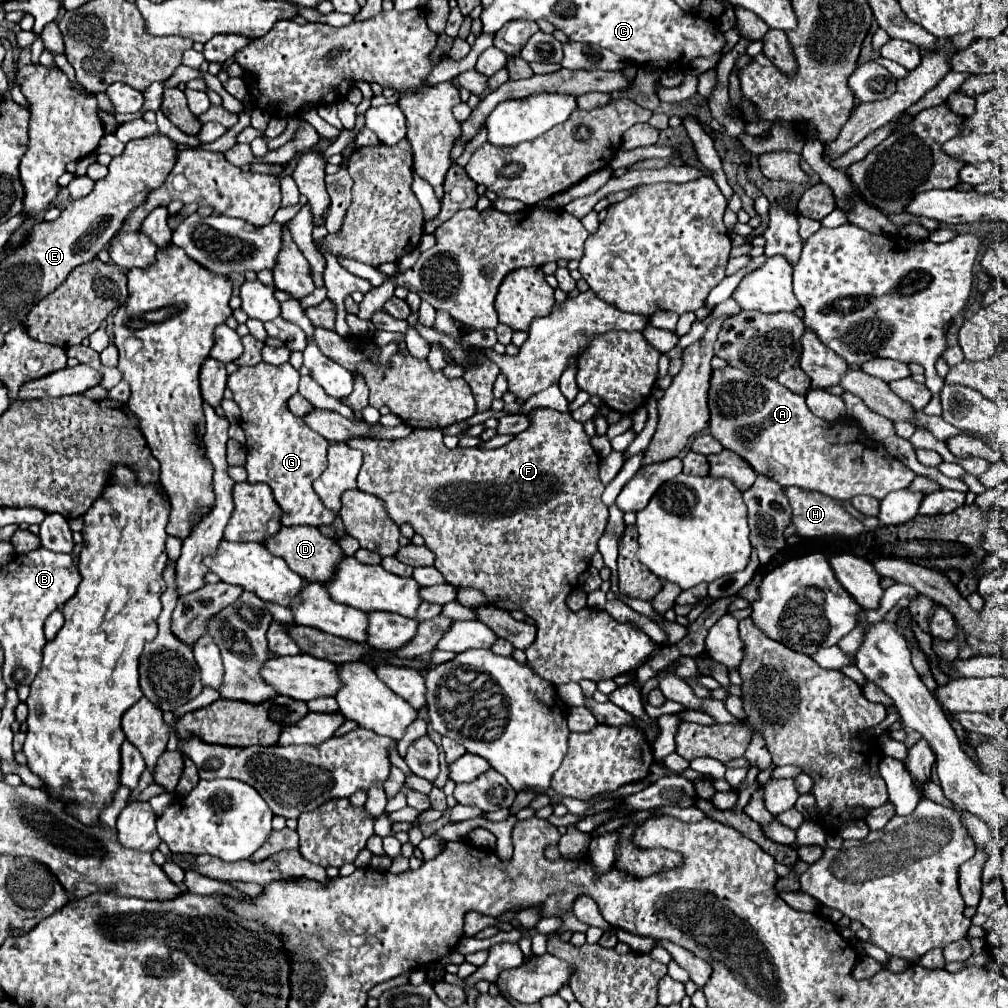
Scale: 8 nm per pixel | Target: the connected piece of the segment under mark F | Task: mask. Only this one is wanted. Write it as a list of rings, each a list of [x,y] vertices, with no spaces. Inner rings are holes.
[[[534,408],[528,412],[530,416],[530,428],[526,428],[526,432],[520,432],[518,436],[514,436],[512,442],[508,442],[502,448],[496,450],[480,450],[480,448],[454,448],[448,450],[442,442],[442,430],[434,428],[434,430],[422,430],[416,428],[410,436],[402,438],[402,440],[372,440],[372,438],[350,438],[346,444],[350,448],[358,448],[364,454],[364,464],[360,468],[358,474],[358,488],[362,492],[374,494],[378,498],[382,498],[386,502],[386,510],[390,514],[390,518],[400,526],[402,522],[410,522],[414,526],[414,530],[424,538],[424,546],[430,548],[436,554],[436,568],[442,572],[442,576],[446,578],[448,584],[452,584],[454,588],[474,588],[480,590],[486,598],[486,602],[490,606],[502,608],[502,610],[522,610],[526,616],[536,620],[537,635],[533,644],[526,649],[526,658],[528,664],[534,668],[534,672],[538,672],[542,678],[558,684],[564,682],[580,682],[584,678],[588,680],[610,680],[618,674],[630,672],[634,670],[638,664],[642,664],[644,658],[650,656],[650,652],[654,650],[652,640],[638,630],[632,624],[622,624],[616,622],[612,616],[608,616],[605,610],[586,607],[578,612],[572,612],[566,606],[566,598],[568,594],[576,588],[578,576],[590,566],[590,558],[594,552],[598,552],[598,540],[604,534],[606,522],[608,522],[608,510],[602,504],[600,496],[604,492],[604,484],[598,478],[598,464],[600,464],[600,456],[596,454],[596,450],[590,444],[590,438],[586,438],[588,434],[584,432],[584,426],[580,422],[576,422],[570,414],[562,414],[558,410],[552,408]]]

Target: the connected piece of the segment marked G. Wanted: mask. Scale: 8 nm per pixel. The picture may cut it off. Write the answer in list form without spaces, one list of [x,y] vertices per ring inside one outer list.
[[[258,362],[256,366],[240,366],[234,374],[228,376],[228,388],[234,394],[234,402],[242,410],[242,430],[246,434],[246,464],[248,482],[266,482],[280,508],[284,510],[282,524],[308,524],[320,526],[330,524],[336,514],[330,512],[318,494],[312,488],[312,482],[326,470],[326,450],[328,440],[312,432],[302,417],[292,416],[286,400],[296,394],[300,374],[288,362],[280,366],[272,366],[266,362]]]

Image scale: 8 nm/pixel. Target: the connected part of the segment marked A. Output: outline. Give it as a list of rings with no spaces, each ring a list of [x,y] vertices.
[[[726,366],[722,370],[714,370],[710,378],[708,390],[708,408],[710,408],[710,432],[716,440],[722,442],[724,448],[740,454],[748,464],[758,472],[766,474],[782,488],[800,486],[808,490],[818,490],[828,496],[836,496],[840,500],[852,500],[856,494],[870,494],[882,500],[892,490],[906,488],[914,480],[914,472],[906,468],[898,458],[890,456],[878,442],[862,436],[860,428],[850,422],[826,422],[814,416],[804,402],[804,394],[792,394],[786,386],[770,380],[766,376],[752,376],[738,368]]]

